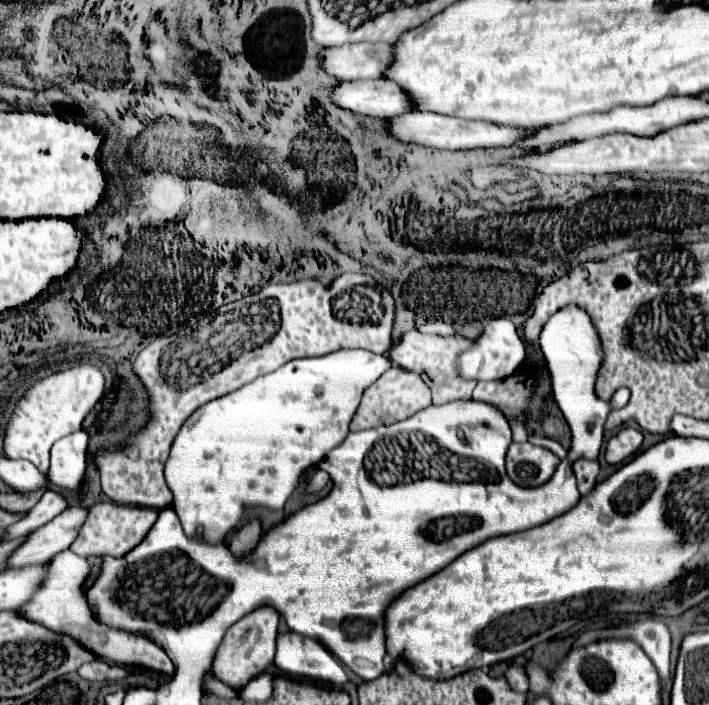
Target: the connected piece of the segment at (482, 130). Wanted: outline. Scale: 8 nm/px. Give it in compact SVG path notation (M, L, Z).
M413 110L411 114L401 114L399 118L389 118L387 120L387 132L397 142L419 144L419 146L439 148L439 150L469 150L469 148L513 146L523 136L533 134L533 130L495 126L495 124L487 124L487 122L471 122L471 120L441 116L441 114L433 114L433 112L417 112L417 110Z

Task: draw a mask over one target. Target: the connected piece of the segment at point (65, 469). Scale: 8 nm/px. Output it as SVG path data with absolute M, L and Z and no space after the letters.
M75 432L61 440L57 440L51 448L51 468L49 468L49 482L55 486L77 492L85 478L85 464L87 462L87 434Z

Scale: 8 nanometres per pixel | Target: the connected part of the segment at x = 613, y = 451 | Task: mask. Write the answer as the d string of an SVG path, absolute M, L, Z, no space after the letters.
M621 428L605 448L605 460L609 464L621 464L627 458L631 458L643 442L643 434L635 428Z

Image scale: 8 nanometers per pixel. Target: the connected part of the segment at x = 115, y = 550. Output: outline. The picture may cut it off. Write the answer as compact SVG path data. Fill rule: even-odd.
M97 502L89 508L87 520L79 530L79 536L73 542L73 552L87 558L87 556L123 556L131 548L135 548L145 534L151 530L151 526L157 520L155 508L143 508L143 506L123 506L115 502Z

